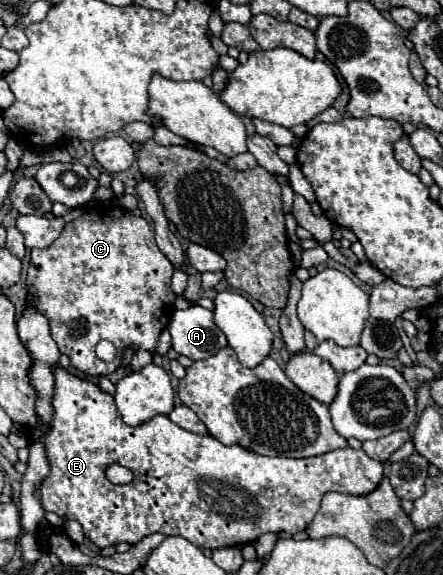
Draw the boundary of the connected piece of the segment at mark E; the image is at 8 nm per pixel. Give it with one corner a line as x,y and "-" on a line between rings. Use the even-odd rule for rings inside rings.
57,365
57,369
53,369
53,377
55,377
55,397
53,397
53,419
51,419
51,425
47,427
45,435
41,437
41,443
45,447
45,453
47,453
47,461
49,461
49,475
45,477
43,485
41,485
41,499
43,499
43,507
47,511
53,511
57,513
59,517
69,517
69,519
77,519
81,525
83,525
83,531
87,537
91,537
91,541
103,549
107,545
117,545
121,541
127,541
127,543
137,543
139,539
143,539
145,535
149,533
165,533
165,535
181,535
185,539
189,539
193,545
197,547
207,547
207,549
219,549
219,547
225,547
225,545
245,545
245,543
253,543
259,535
263,533
269,533
269,531
275,531
275,533
281,533
281,531
287,531
287,533
297,533
297,531
303,531
315,517
317,509
321,507
321,499
327,491
339,491
339,493
351,493
351,495
365,495
369,491
373,491
381,477
383,477
383,465
375,459
371,459
363,449
351,449
351,447
345,447
345,449
335,449
335,451
329,451
325,455
317,455
317,457
307,457
307,459
287,459
287,457
263,457
263,455
257,455
241,445
223,445
221,441
217,441
215,437
211,435
195,435
191,431
185,431
181,427
177,427
167,415
155,415
153,419
149,419
147,423
141,423
137,427
131,427
131,425
125,425
121,415
117,413
117,407
115,407
115,401
109,393
101,391
101,387
89,379
81,379
73,373
69,373
67,369
63,369
61,365
-
109,463
121,463
123,467
131,469
133,471
133,481
129,485
113,485
107,481
105,477
105,467

